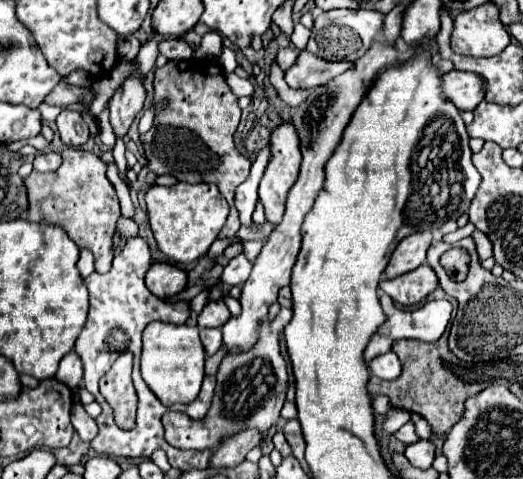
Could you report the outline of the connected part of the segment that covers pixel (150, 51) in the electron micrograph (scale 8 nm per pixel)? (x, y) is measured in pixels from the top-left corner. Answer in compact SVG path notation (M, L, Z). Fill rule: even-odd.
M154 34L154 38L148 42L148 44L142 44L138 56L136 56L136 62L138 62L138 70L142 74L148 74L148 70L154 66L156 62L156 56L158 56L158 42L166 40L170 36L164 36L164 34Z

